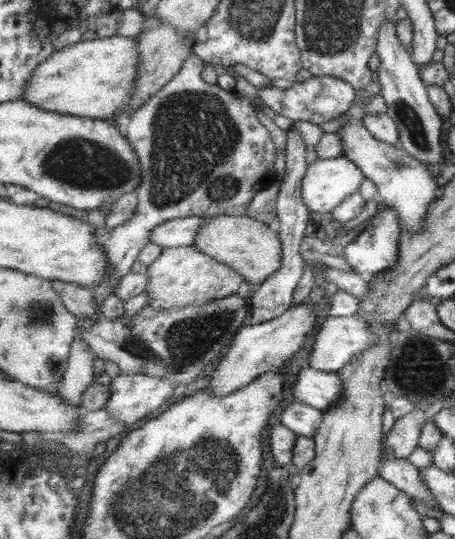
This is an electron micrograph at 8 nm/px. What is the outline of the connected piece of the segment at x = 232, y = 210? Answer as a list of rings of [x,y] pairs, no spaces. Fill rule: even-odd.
[[[190,54],[182,62],[180,72],[155,96],[131,114],[119,116],[119,128],[139,153],[143,171],[146,173],[143,174],[142,184],[135,191],[139,198],[136,214],[126,225],[116,229],[110,228],[109,234],[103,240],[102,245],[110,259],[112,276],[104,284],[92,287],[96,291],[98,309],[106,296],[115,294],[118,284],[110,284],[110,281],[122,280],[124,275],[130,273],[139,253],[151,244],[155,229],[176,218],[246,215],[246,208],[254,194],[258,194],[275,181],[274,144],[266,128],[256,119],[254,104],[234,91],[222,90],[216,83],[204,82],[200,77],[203,63],[199,57]]]

